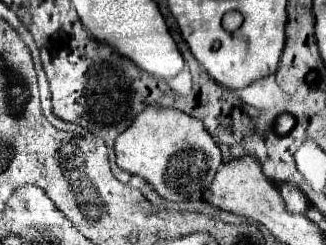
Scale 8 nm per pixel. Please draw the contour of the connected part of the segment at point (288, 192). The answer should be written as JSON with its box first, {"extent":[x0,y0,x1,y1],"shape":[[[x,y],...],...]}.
{"extent":[278,183,310,213],"shape":[[[280,183],[278,189],[280,189],[280,195],[284,197],[284,203],[286,203],[288,211],[292,211],[292,213],[306,213],[310,203],[308,203],[306,195],[298,187],[294,187],[292,183]]]}

